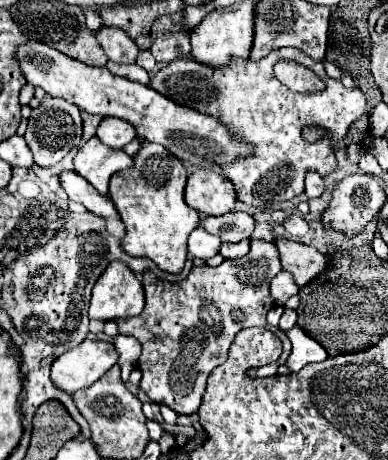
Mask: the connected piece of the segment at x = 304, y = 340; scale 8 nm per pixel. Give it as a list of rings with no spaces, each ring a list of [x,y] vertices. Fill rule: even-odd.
[[[294,326],[286,332],[286,336],[290,338],[292,342],[292,352],[286,360],[286,366],[290,368],[290,372],[298,372],[302,370],[306,364],[314,364],[314,362],[322,362],[328,358],[326,350],[316,342],[312,340],[302,328]]]

